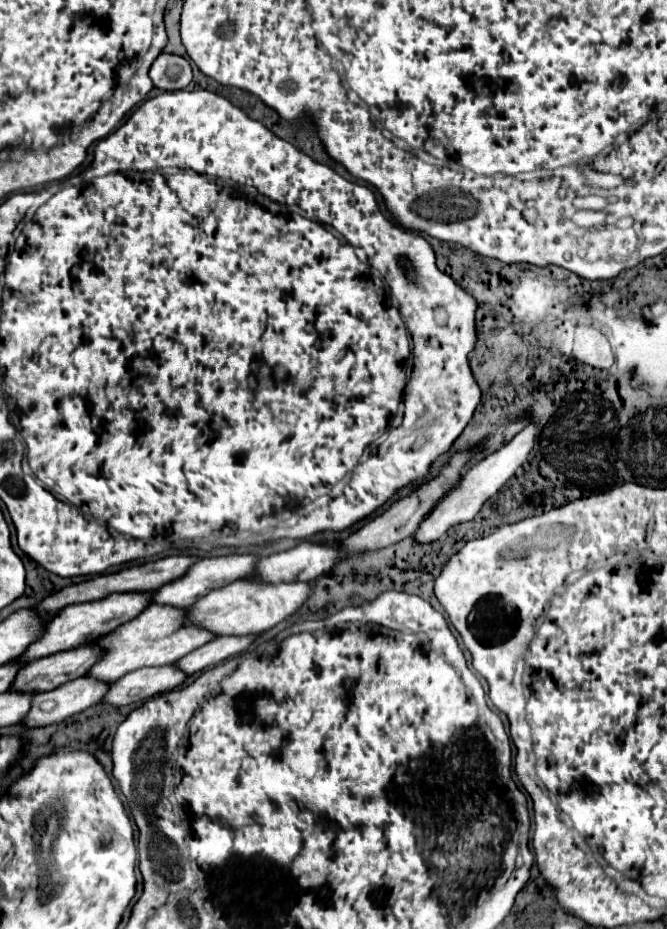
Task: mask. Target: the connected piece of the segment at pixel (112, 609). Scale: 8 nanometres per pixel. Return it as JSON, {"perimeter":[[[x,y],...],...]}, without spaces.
{"perimeter":[[[116,593],[110,595],[102,601],[92,601],[92,603],[78,603],[78,605],[68,605],[62,611],[58,611],[56,617],[52,617],[52,621],[48,621],[48,629],[44,629],[44,637],[38,637],[32,645],[28,645],[28,651],[22,653],[22,657],[16,657],[14,661],[32,661],[32,659],[40,659],[58,651],[68,651],[68,649],[76,649],[116,627],[120,627],[124,621],[130,621],[132,617],[136,617],[142,609],[146,609],[148,605],[148,593]]]}

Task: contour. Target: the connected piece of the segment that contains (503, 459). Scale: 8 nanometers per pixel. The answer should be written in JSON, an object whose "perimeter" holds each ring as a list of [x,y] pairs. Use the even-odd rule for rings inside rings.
{"perimeter":[[[530,425],[526,427],[524,431],[520,431],[508,445],[504,445],[502,449],[494,451],[492,455],[488,455],[484,461],[476,463],[460,481],[458,487],[454,487],[452,491],[448,491],[442,499],[442,503],[438,501],[434,505],[434,509],[430,511],[430,515],[426,519],[420,521],[416,533],[414,533],[414,541],[416,543],[422,543],[422,545],[428,545],[430,541],[436,541],[438,537],[442,537],[452,525],[456,523],[464,523],[464,521],[472,521],[476,517],[476,513],[480,511],[480,507],[492,499],[506,483],[508,479],[514,475],[514,471],[526,461],[528,453],[532,451],[532,445],[534,445],[534,439],[536,439],[536,425]]]}

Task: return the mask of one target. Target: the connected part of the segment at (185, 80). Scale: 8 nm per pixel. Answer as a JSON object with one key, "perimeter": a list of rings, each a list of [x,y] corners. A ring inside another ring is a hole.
{"perimeter":[[[160,53],[150,67],[150,79],[162,91],[178,91],[192,81],[192,67],[180,55]]]}

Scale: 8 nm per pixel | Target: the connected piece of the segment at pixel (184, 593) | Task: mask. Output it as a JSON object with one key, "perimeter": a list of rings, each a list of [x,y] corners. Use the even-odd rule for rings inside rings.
{"perimeter":[[[242,553],[242,555],[224,555],[224,557],[212,557],[212,559],[200,559],[196,561],[194,565],[188,567],[188,571],[170,581],[170,583],[164,583],[162,587],[158,587],[152,597],[150,597],[150,603],[156,603],[156,605],[170,605],[170,607],[176,607],[176,609],[186,609],[190,607],[192,603],[196,603],[200,597],[204,597],[206,593],[210,593],[212,589],[220,589],[224,585],[230,585],[232,581],[236,579],[242,579],[246,577],[254,565],[256,565],[258,557],[250,555],[250,553]]]}

